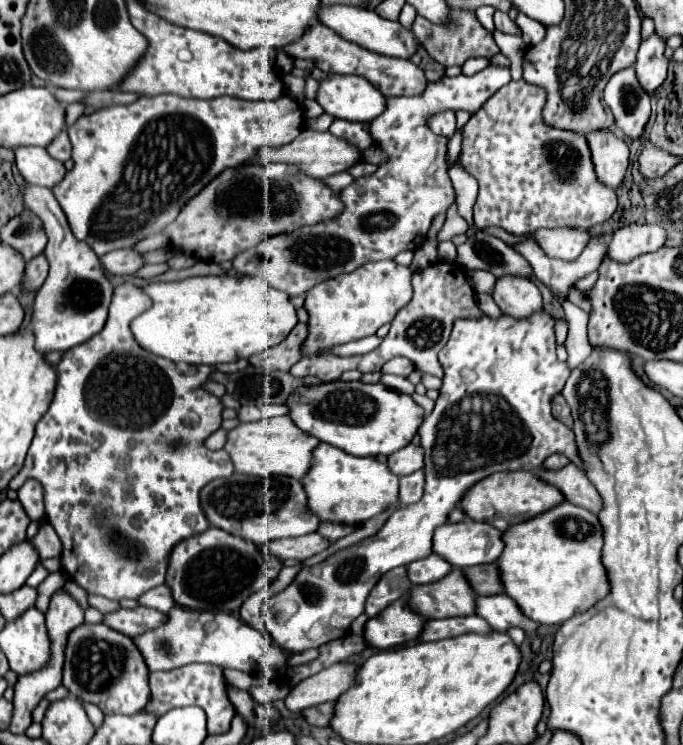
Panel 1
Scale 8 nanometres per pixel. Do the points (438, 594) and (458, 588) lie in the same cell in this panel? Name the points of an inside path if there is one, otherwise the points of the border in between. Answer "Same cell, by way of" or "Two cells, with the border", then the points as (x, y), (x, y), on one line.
Same cell, by way of (448, 587)

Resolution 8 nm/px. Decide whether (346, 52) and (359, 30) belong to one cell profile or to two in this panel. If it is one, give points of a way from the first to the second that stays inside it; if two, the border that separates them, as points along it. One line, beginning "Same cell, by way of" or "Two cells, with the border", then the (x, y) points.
Two cells, with the border (320, 23), (332, 28), (332, 31), (338, 32), (344, 39), (350, 40), (352, 43), (358, 44), (367, 50), (371, 50), (371, 52), (405, 60)

